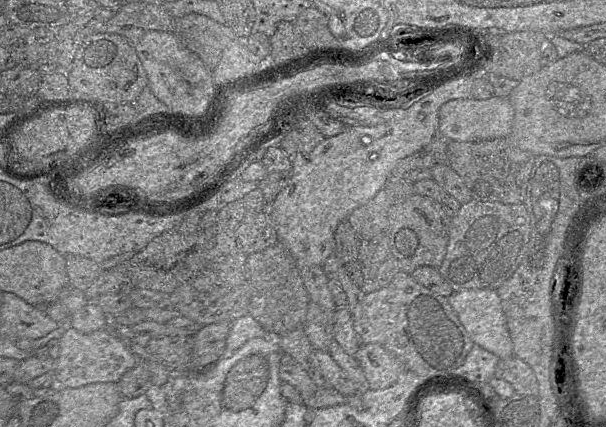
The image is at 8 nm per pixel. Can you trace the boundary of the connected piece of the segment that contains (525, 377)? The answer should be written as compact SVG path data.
M514 355L499 360L494 377L509 382L517 394L535 396L539 399L539 384L533 369Z

